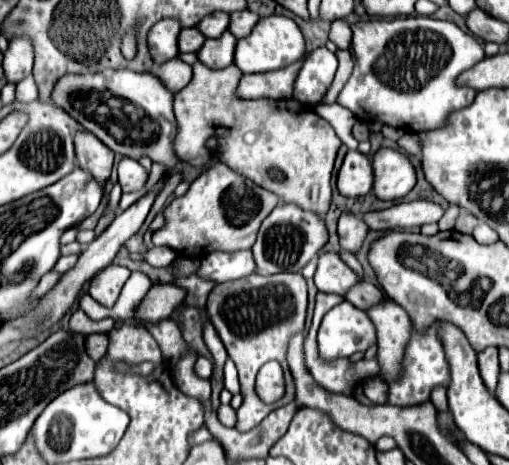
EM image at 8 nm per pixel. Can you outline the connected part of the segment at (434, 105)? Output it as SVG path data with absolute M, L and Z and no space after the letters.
M408 16L408 18L382 18L359 21L351 26L351 51L356 53L354 72L338 96L338 104L348 108L360 120L378 120L386 126L404 128L408 132L424 132L440 128L446 116L454 110L472 104L476 92L462 92L454 80L462 70L472 68L484 58L482 44L456 24L436 20L432 16Z

